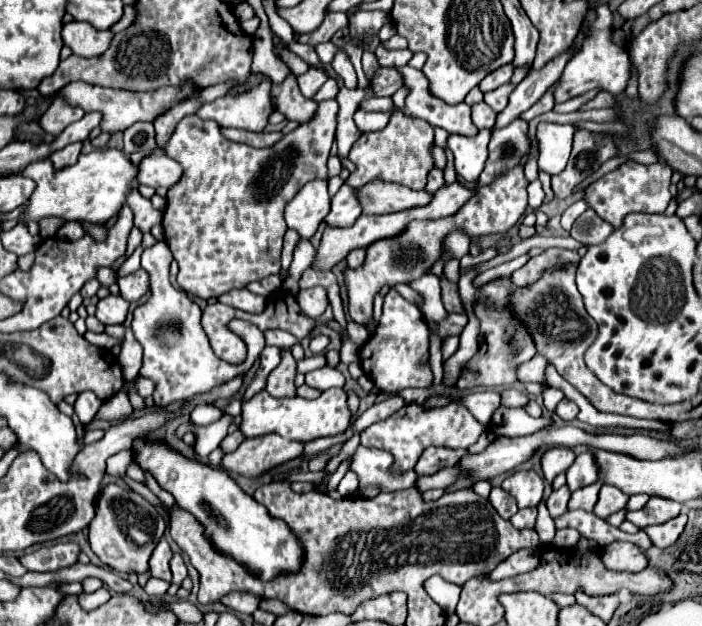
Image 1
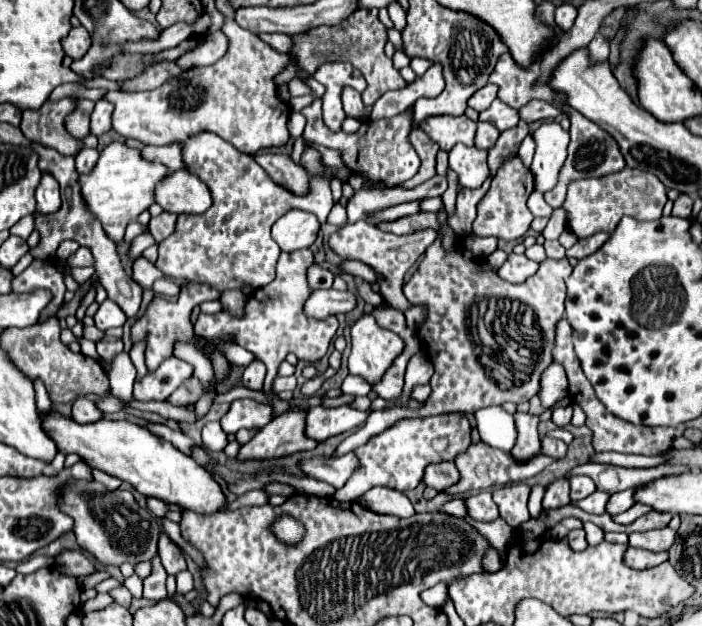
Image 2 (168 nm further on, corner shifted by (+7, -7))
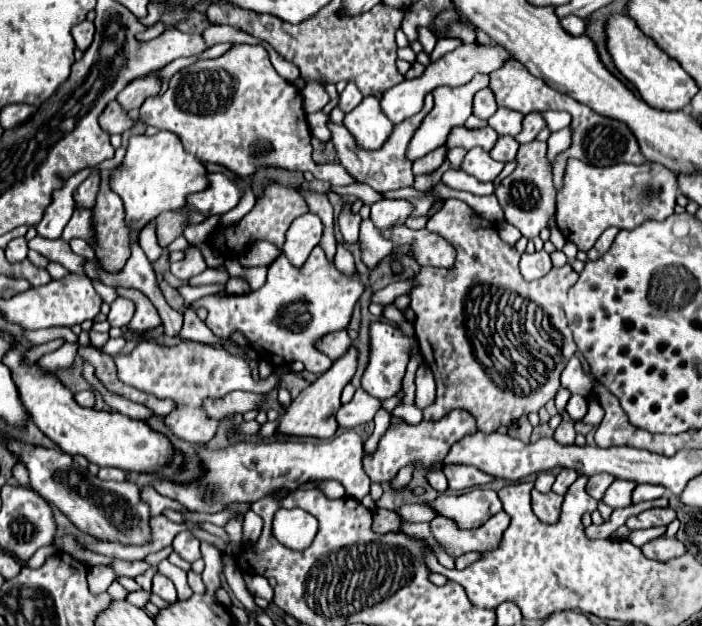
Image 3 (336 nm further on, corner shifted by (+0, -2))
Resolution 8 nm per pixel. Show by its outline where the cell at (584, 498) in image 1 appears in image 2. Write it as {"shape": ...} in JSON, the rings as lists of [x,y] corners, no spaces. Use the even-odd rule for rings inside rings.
{"shape":[[[594,491],[590,497],[578,501],[576,505],[578,505],[580,509],[588,511],[588,513],[598,513],[598,515],[600,515],[600,513],[606,511],[606,501],[608,501],[608,499],[610,499],[608,493],[604,493],[604,491]]]}

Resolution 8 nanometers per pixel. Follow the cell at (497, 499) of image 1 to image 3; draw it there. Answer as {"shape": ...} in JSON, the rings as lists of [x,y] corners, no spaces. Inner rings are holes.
{"shape":[[[473,488],[471,492],[459,496],[439,496],[431,506],[437,514],[453,518],[461,528],[475,528],[485,524],[489,516],[503,510],[503,504],[495,490]]]}

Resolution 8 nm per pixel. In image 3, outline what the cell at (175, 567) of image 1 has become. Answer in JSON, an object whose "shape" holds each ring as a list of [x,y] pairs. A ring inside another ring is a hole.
{"shape":[[[179,532],[175,538],[173,538],[173,552],[177,552],[183,560],[187,562],[195,562],[201,558],[201,552],[199,552],[199,540],[189,534],[189,532]]]}

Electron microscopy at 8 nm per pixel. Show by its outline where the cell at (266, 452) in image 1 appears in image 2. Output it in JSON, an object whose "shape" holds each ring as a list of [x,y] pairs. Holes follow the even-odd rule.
{"shape":[[[292,407],[270,425],[266,425],[262,431],[254,435],[254,439],[246,445],[242,445],[238,457],[240,459],[272,459],[290,455],[296,451],[308,451],[318,445],[318,441],[306,437],[304,433],[304,421],[306,421],[306,409],[308,407]]]}

